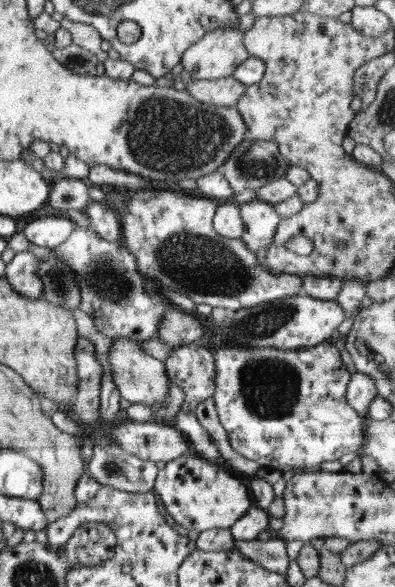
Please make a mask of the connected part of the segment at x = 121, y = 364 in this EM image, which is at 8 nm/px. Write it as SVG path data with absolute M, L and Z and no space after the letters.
M114 337L108 362L120 396L130 405L144 404L152 407L156 403L163 403L169 395L170 381L164 363L142 352L137 341Z

